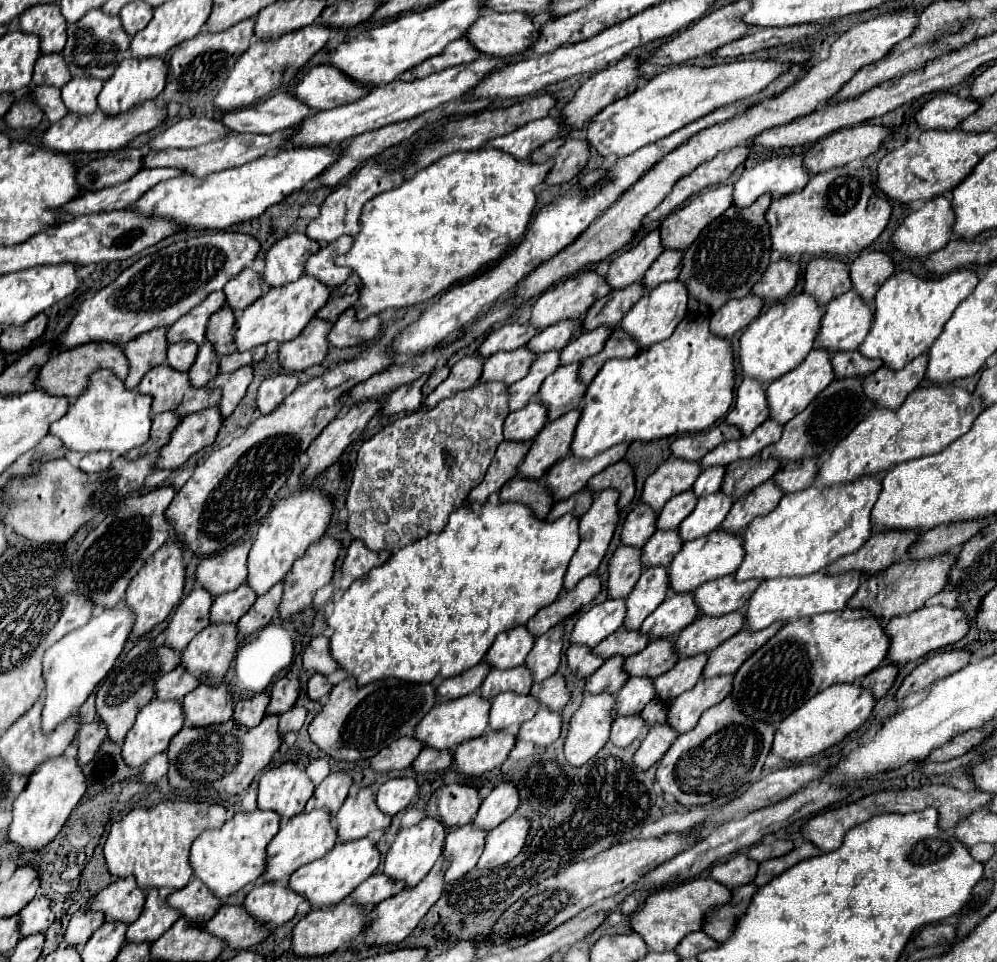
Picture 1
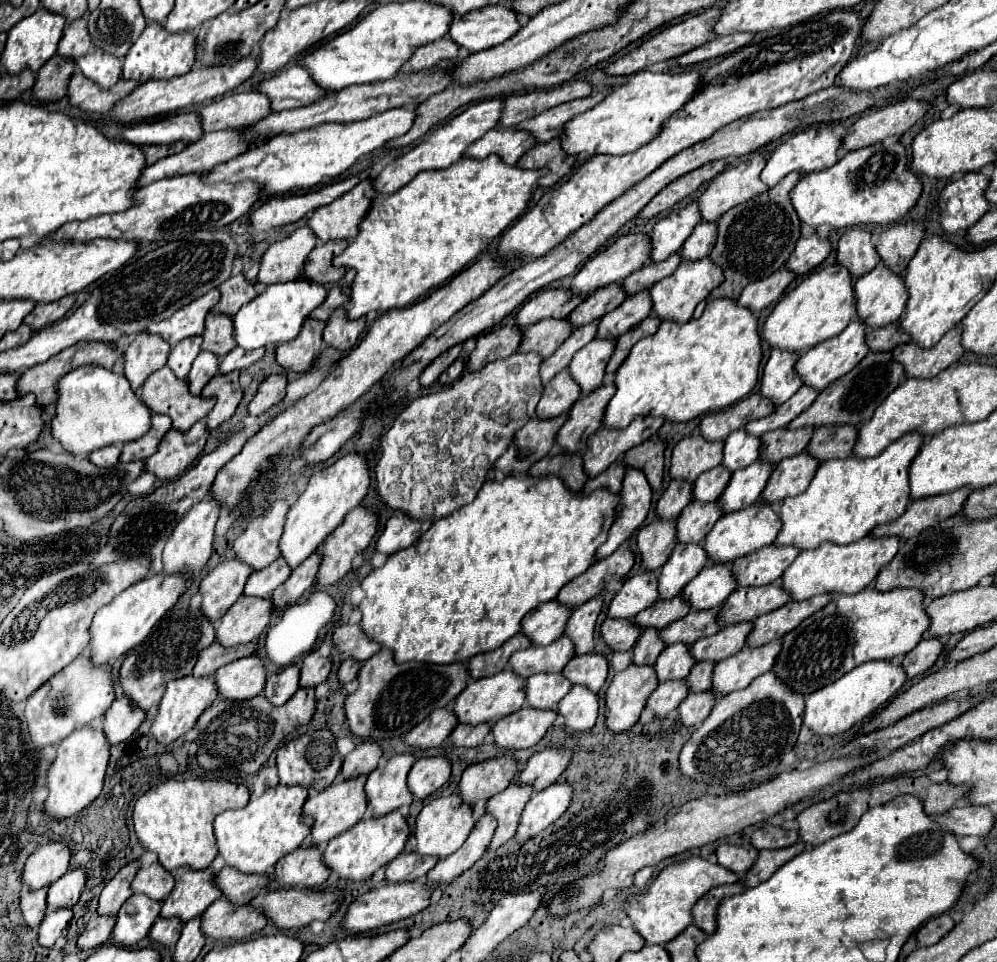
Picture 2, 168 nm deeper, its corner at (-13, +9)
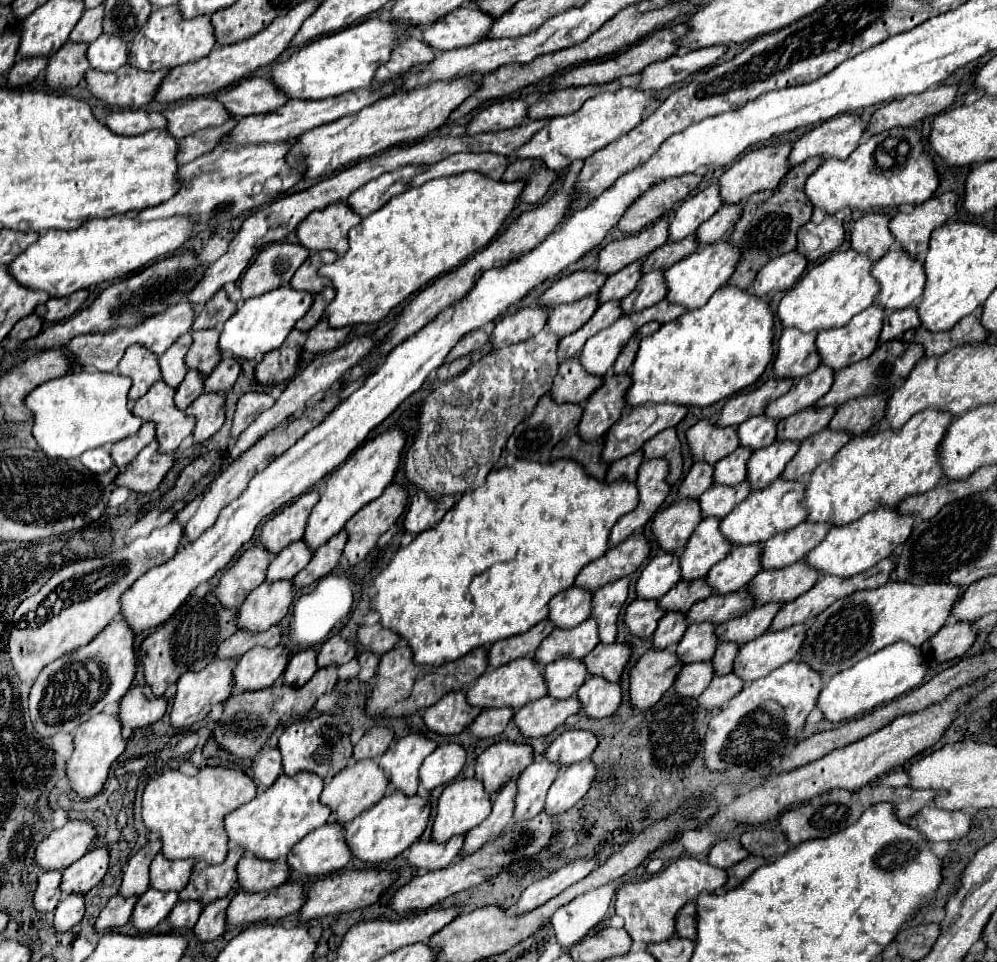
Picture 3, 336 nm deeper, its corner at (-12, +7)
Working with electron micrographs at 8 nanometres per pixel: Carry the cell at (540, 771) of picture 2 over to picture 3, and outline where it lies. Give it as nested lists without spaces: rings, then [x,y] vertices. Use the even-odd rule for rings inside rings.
[[[567,729],[551,743],[545,757],[549,761],[559,761],[561,765],[571,765],[591,757],[595,747],[597,747],[597,737],[593,735],[593,731]]]

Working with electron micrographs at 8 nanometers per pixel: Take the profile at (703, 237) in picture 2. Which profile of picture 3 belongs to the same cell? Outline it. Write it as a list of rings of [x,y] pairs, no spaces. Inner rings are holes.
[[[727,203],[723,205],[711,219],[707,219],[699,229],[697,229],[697,239],[701,245],[707,243],[715,243],[719,239],[723,239],[725,235],[729,235],[729,231],[735,227],[735,223],[739,221],[743,211],[741,203]]]

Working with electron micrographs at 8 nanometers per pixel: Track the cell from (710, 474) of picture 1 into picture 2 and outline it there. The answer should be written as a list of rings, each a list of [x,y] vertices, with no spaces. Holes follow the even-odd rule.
[[[744,429],[734,431],[726,439],[726,445],[724,445],[722,467],[728,469],[730,473],[734,473],[738,469],[752,465],[752,461],[758,459],[758,447],[760,447],[758,437],[750,437],[748,433],[744,433]]]

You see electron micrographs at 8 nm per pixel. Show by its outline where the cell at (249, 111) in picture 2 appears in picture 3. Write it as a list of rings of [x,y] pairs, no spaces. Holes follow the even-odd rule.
[[[195,97],[171,103],[163,115],[167,119],[167,131],[177,139],[193,135],[205,127],[223,125],[229,119],[229,113],[213,97]]]

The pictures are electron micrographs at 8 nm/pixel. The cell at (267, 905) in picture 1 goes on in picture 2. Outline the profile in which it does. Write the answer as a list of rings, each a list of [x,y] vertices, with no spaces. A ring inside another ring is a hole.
[[[312,845],[298,847],[274,867],[274,881],[290,889],[318,889],[328,875],[330,871],[322,861],[322,851]]]

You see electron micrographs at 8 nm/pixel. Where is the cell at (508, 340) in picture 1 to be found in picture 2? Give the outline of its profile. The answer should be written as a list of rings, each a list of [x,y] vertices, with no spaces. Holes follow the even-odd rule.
[[[546,289],[536,293],[528,303],[520,307],[516,313],[516,325],[520,329],[534,325],[542,319],[566,319],[572,309],[582,303],[582,297],[572,297],[572,293],[562,289]]]

